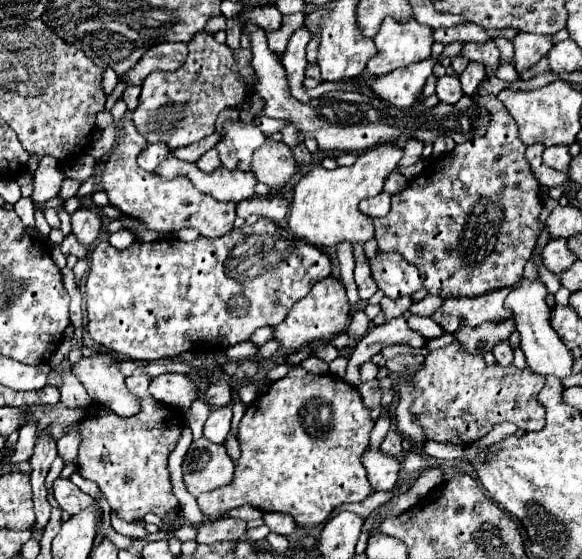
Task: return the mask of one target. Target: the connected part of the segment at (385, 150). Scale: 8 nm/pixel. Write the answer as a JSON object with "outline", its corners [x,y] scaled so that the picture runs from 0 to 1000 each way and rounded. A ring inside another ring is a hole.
{"outline":[[[663,258],[622,272],[605,297],[581,297],[577,304],[543,297],[526,308],[505,336],[502,376],[495,386],[502,419],[564,451],[577,451],[584,433],[601,433],[605,440],[632,433],[643,422],[643,401],[632,383],[615,376],[615,361],[656,343],[660,322],[684,297],[687,283],[691,268],[684,268],[677,258]]]}

